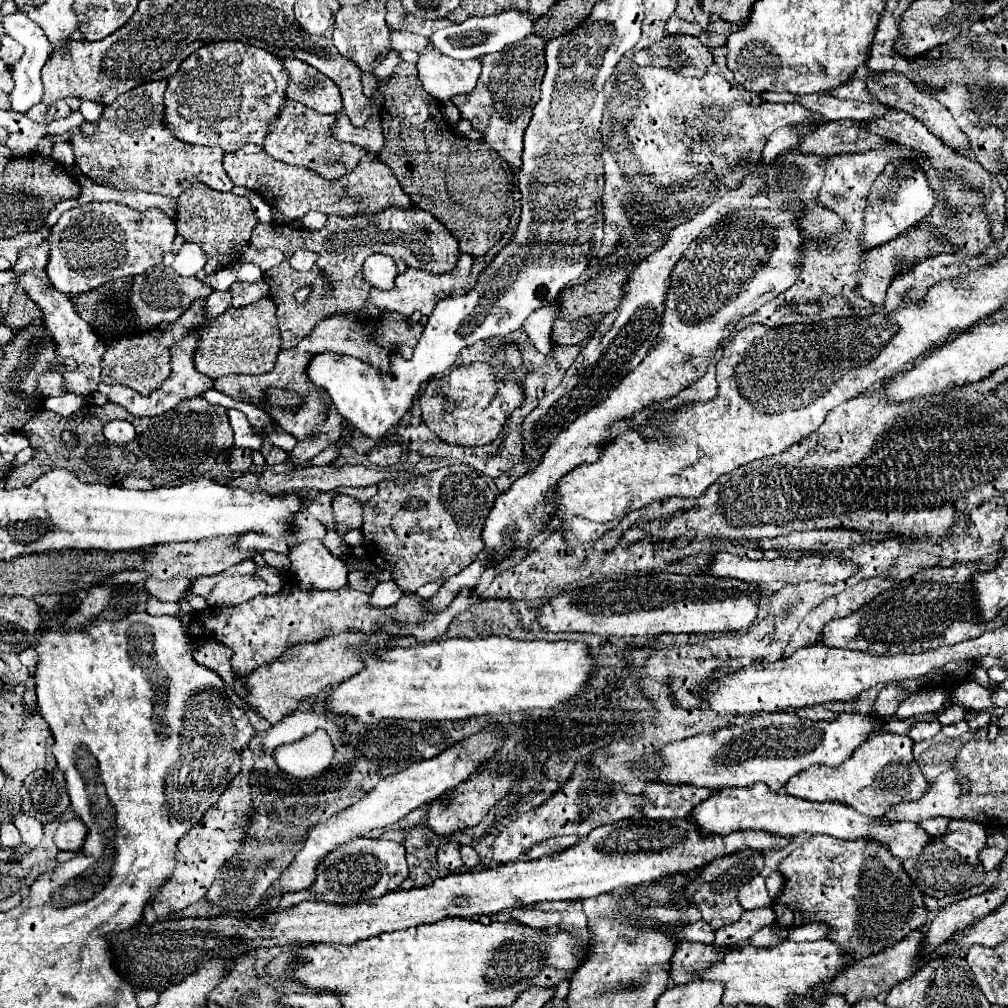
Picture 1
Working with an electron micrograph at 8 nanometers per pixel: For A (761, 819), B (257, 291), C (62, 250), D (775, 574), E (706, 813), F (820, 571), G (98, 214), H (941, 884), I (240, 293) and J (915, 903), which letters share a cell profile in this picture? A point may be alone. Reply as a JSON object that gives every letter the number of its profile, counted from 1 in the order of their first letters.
{"A":1,"B":2,"C":3,"D":4,"E":1,"F":4,"G":3,"H":5,"I":2,"J":6}

